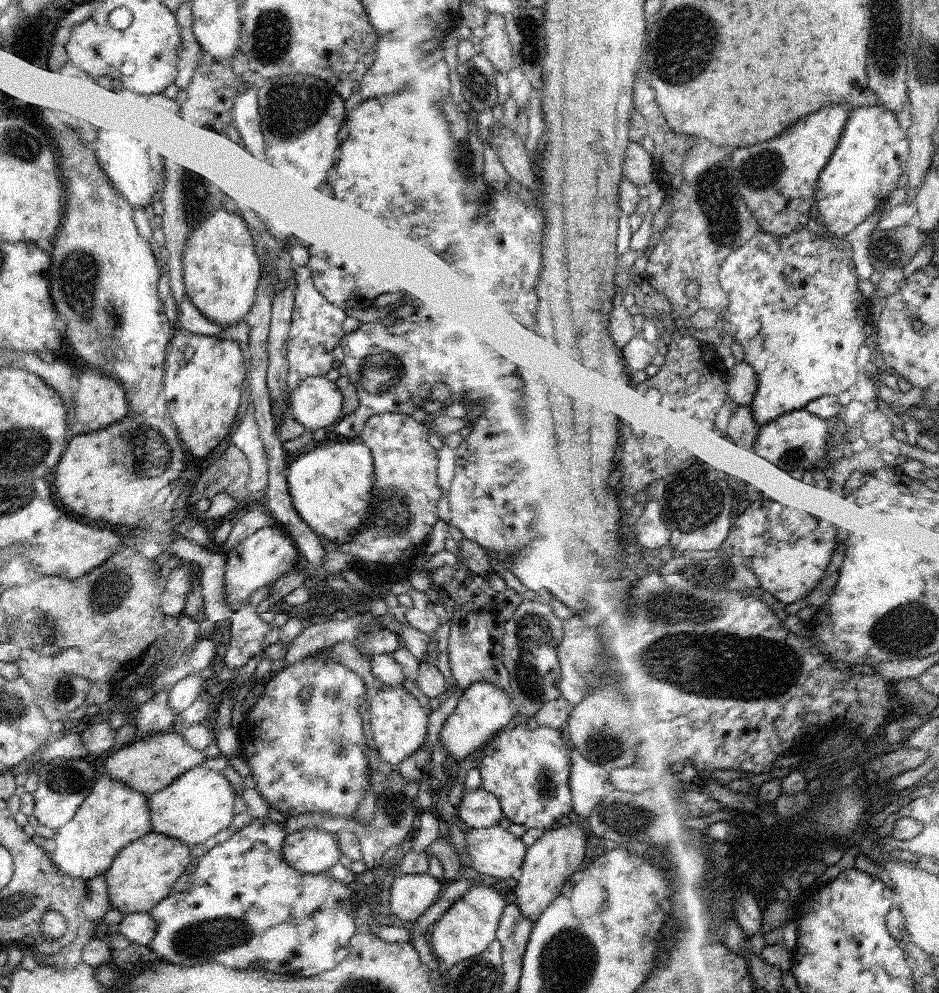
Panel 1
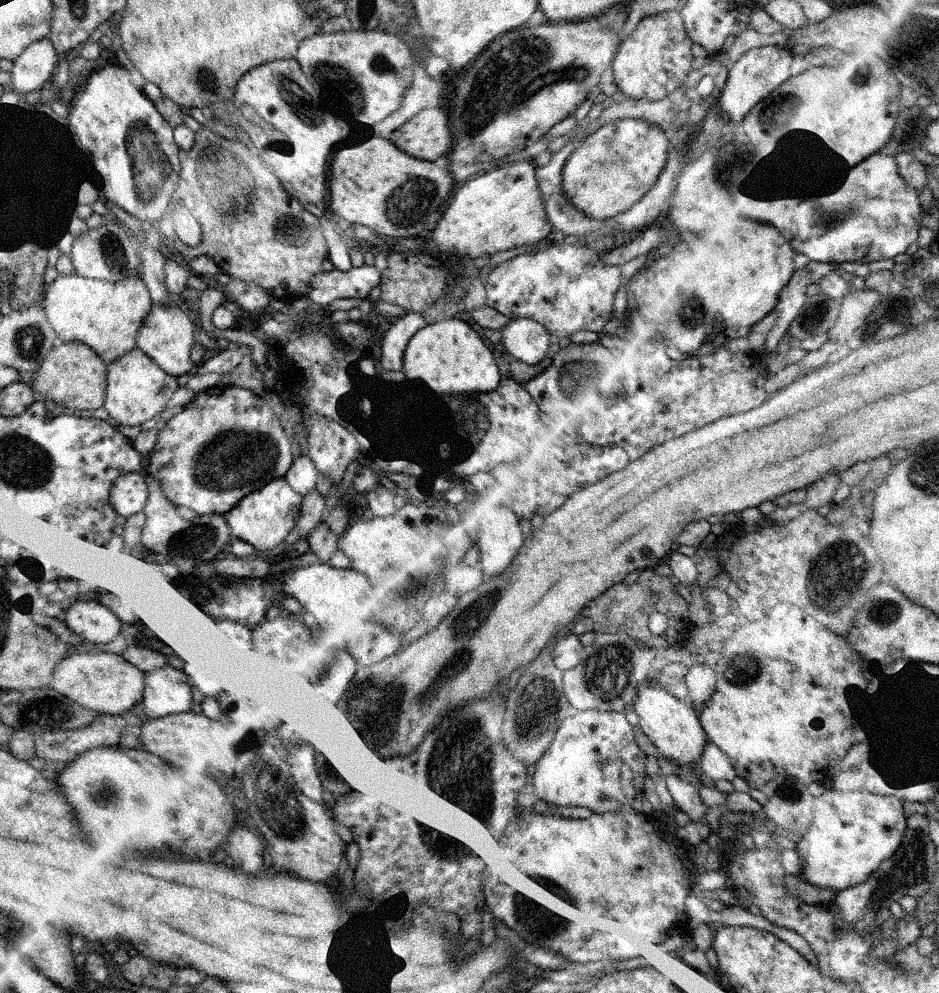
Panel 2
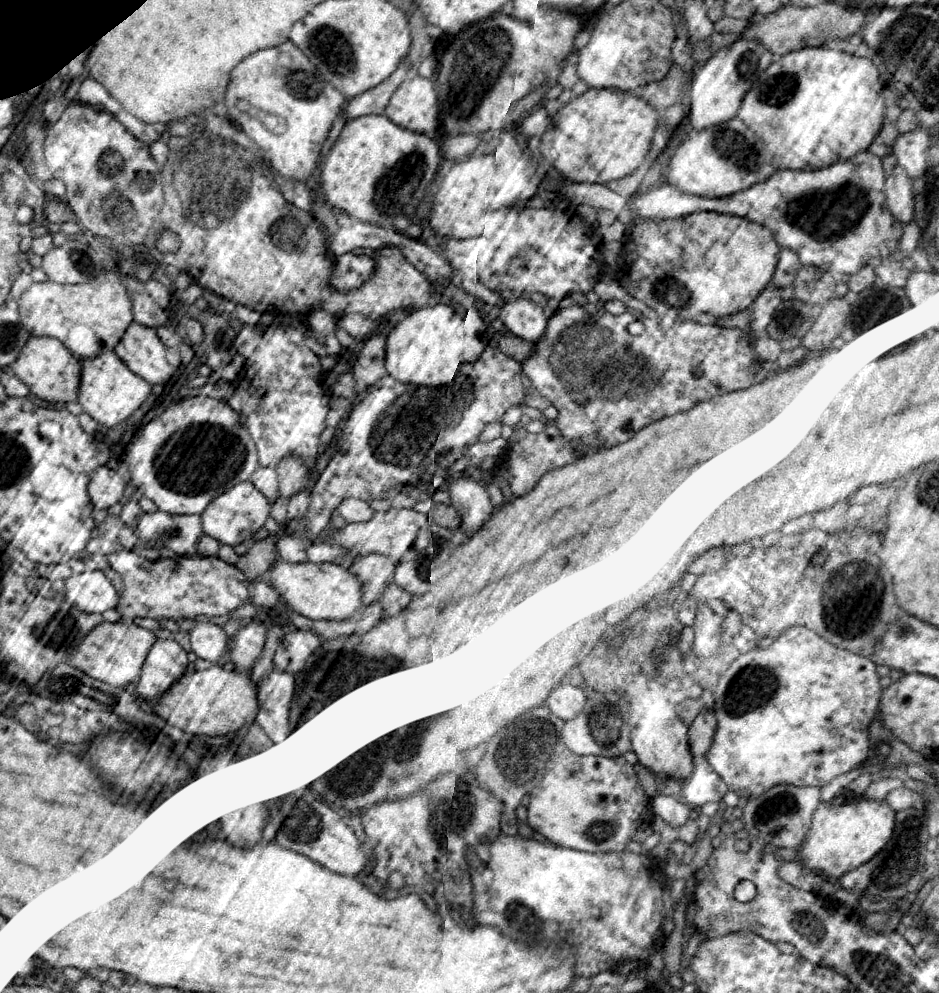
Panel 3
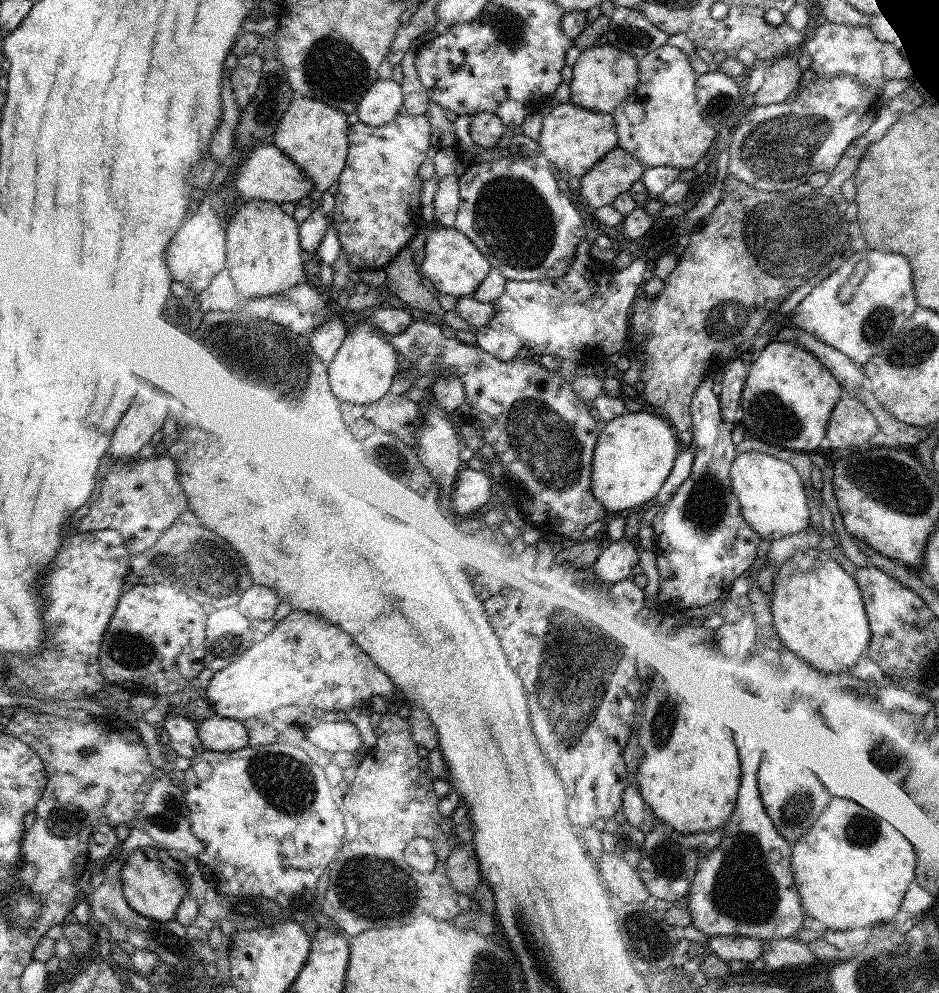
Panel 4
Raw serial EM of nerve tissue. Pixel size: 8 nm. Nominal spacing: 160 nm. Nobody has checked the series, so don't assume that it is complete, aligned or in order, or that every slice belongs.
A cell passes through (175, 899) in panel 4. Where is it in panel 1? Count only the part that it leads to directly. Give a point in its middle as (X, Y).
(932, 332)

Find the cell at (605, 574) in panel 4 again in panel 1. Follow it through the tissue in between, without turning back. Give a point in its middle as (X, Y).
(316, 403)

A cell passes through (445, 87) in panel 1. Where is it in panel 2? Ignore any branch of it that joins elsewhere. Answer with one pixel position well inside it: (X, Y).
(793, 296)

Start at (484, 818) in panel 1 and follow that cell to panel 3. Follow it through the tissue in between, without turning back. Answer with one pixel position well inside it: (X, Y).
(209, 641)

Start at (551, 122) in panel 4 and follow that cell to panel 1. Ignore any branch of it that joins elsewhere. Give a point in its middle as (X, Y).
(197, 806)

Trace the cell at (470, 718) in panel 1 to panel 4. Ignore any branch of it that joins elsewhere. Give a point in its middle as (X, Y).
(360, 371)

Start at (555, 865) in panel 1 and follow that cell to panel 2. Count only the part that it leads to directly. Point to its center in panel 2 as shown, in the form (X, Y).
(196, 744)

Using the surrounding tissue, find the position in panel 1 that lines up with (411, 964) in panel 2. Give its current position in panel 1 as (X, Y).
(839, 752)

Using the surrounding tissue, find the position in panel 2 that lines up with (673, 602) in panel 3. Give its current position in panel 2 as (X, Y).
(664, 567)

